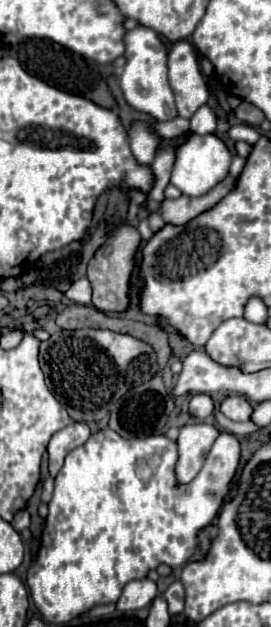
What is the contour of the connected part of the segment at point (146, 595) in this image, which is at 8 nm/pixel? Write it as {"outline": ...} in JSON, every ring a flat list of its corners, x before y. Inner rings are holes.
{"outline":[[136,579,136,581,130,581,118,603,116,603,116,609,118,611,136,611,136,609,142,609,142,607,148,607,150,601,156,597,158,589,156,589,156,583,150,581,150,579]]}

